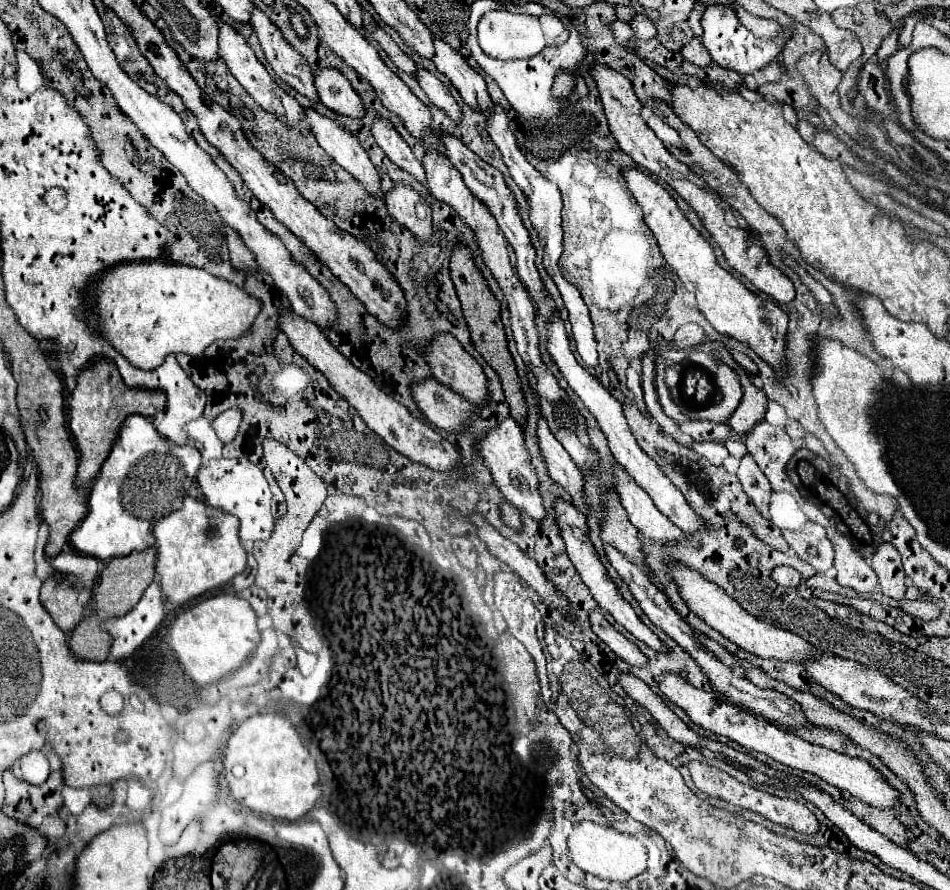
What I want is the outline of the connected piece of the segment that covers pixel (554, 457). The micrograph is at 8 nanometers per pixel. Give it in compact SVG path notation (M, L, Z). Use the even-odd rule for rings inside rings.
M540 405L538 407L538 447L542 453L542 459L546 463L546 469L550 473L550 477L562 485L570 495L572 495L572 503L584 513L588 515L588 509L584 505L584 483L582 483L582 475L578 471L578 467L574 465L574 461L570 459L570 455L566 453L566 449L556 441L556 437L550 433L546 419L542 417Z

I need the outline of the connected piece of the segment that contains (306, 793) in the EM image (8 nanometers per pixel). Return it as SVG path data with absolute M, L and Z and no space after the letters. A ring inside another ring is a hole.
M272 713L248 717L234 729L222 749L222 755L222 775L228 783L228 791L234 801L250 811L270 815L274 819L296 821L308 813L320 797L316 763L286 717Z

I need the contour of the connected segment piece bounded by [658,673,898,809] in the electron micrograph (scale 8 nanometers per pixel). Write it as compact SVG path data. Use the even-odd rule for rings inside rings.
M662 673L658 677L658 685L662 695L672 701L674 705L678 705L680 709L686 711L686 715L702 729L708 729L716 735L724 735L732 741L736 741L740 747L750 749L750 751L758 751L764 753L768 757L772 757L774 761L792 767L792 769L800 769L812 775L818 775L820 779L824 779L826 783L852 793L854 797L862 799L864 803L872 805L872 807L880 807L880 809L894 809L894 805L898 803L898 793L896 789L892 789L884 777L872 769L864 759L854 759L842 753L836 753L832 749L826 747L818 747L812 745L800 737L796 737L792 731L782 731L778 727L774 727L772 723L768 723L762 717L756 717L752 713L746 713L730 703L718 703L716 697L712 697L710 691L704 689L696 689L692 683L688 683L682 675L678 673Z

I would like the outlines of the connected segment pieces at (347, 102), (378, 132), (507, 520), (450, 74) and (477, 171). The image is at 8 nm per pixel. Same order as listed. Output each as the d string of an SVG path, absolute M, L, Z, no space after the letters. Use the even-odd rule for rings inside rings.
M324 69L314 75L314 83L320 95L320 101L334 113L346 115L354 121L360 121L366 111L360 97L354 93L352 85L334 69Z
M374 121L372 125L372 135L376 139L376 143L380 145L380 149L386 153L386 157L398 165L400 169L404 169L406 173L410 173L414 179L418 179L426 189L428 189L428 183L426 183L426 173L424 173L424 167L422 163L414 157L414 153L410 151L410 147L406 145L406 141L398 135L398 131L388 123L388 121Z
M500 501L498 509L500 509L500 517L502 517L504 525L508 525L508 527L512 527L516 531L522 529L522 511L520 509L510 505L508 501Z
M436 39L434 47L436 47L436 57L434 57L436 69L450 79L450 83L458 89L462 101L470 109L474 109L482 115L488 115L494 105L486 91L486 81L482 79L482 75L478 75L464 61L464 57L458 51L450 49L450 45L444 43L442 39Z
M440 133L440 137L442 137L442 143L444 143L444 147L446 147L446 155L448 155L450 161L454 163L454 167L462 173L462 179L464 179L464 183L468 185L468 189L490 209L490 213L496 217L498 227L502 229L504 237L506 237L508 243L514 247L514 253L516 253L516 259L518 259L518 265L516 265L518 277L520 277L520 281L526 285L526 289L532 293L532 299L538 303L538 313L540 313L542 317L548 317L550 311L556 309L556 305L554 305L552 297L548 295L548 291L546 291L546 287L544 287L544 283L542 283L542 279L540 279L540 275L538 275L538 271L536 271L536 265L534 265L536 251L534 251L534 247L532 247L532 243L530 243L528 231L524 229L520 215L516 213L514 195L512 195L510 189L506 187L506 183L504 183L504 179L502 179L502 173L500 173L498 169L490 167L488 163L484 163L478 155L474 155L458 137L444 135L444 133Z

